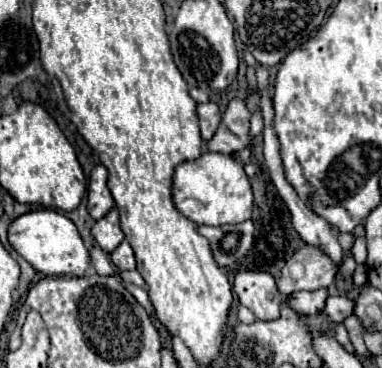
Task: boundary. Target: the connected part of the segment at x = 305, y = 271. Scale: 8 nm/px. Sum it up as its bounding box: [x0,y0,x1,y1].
[277,245,337,295]

